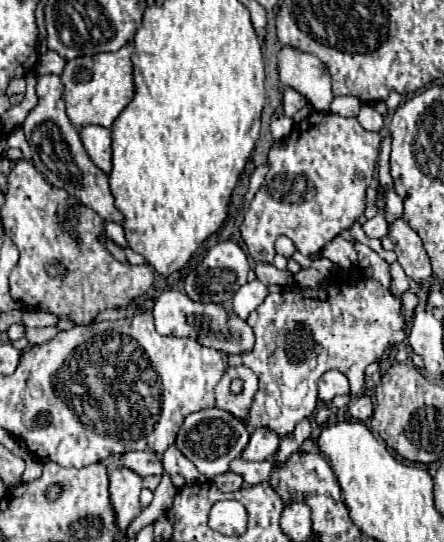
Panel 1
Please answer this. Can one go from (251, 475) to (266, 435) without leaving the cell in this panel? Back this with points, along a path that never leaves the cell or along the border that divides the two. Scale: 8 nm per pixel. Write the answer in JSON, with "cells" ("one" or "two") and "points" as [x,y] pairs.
{"cells":"two","points":[[241,457],[244,460],[250,462],[263,462],[264,460],[272,458]]}

